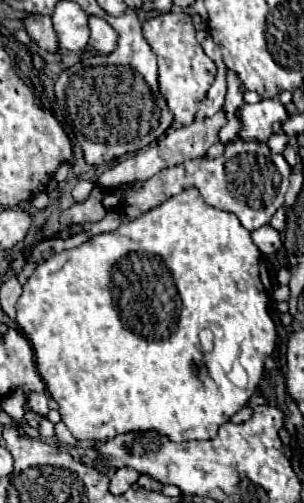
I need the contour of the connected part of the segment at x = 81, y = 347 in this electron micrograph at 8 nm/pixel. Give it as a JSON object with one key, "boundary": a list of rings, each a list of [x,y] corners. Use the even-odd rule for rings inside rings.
{"boundary":[[[189,188],[169,198],[165,204],[149,210],[141,218],[125,222],[115,232],[99,234],[73,250],[63,250],[59,254],[53,254],[49,260],[39,264],[35,272],[31,274],[31,278],[27,280],[27,284],[23,286],[23,294],[17,302],[17,324],[21,330],[25,330],[27,338],[31,340],[35,356],[37,356],[39,374],[49,394],[57,400],[63,422],[67,424],[67,428],[77,440],[109,440],[117,436],[119,432],[137,432],[137,430],[157,430],[175,442],[183,442],[191,438],[211,440],[217,434],[219,426],[229,422],[231,416],[249,402],[249,398],[259,386],[259,380],[263,374],[263,362],[275,350],[277,330],[267,312],[267,302],[269,302],[267,288],[261,282],[261,252],[259,248],[255,248],[249,230],[241,226],[235,214],[207,206],[201,194],[195,188]],[[203,328],[213,332],[211,352],[201,348],[199,332]]]}

